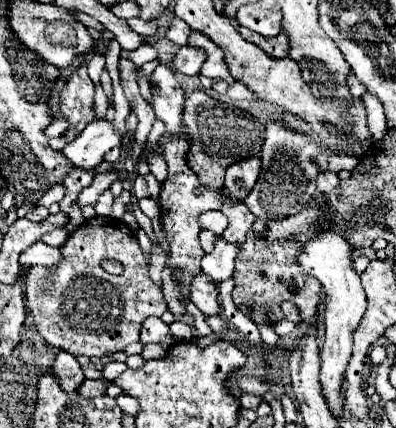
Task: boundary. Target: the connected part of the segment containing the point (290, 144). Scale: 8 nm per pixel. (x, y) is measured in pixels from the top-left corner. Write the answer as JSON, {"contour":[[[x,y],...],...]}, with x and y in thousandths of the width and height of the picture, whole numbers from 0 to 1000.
{"contour":[[[679,285],[669,299],[669,332],[659,350],[664,393],[629,458],[614,467],[619,481],[659,514],[705,514],[760,495],[775,472],[795,458],[795,421],[806,402],[856,402],[902,388],[902,374],[856,374],[821,341],[760,313],[740,299],[720,299],[699,285]]]}

